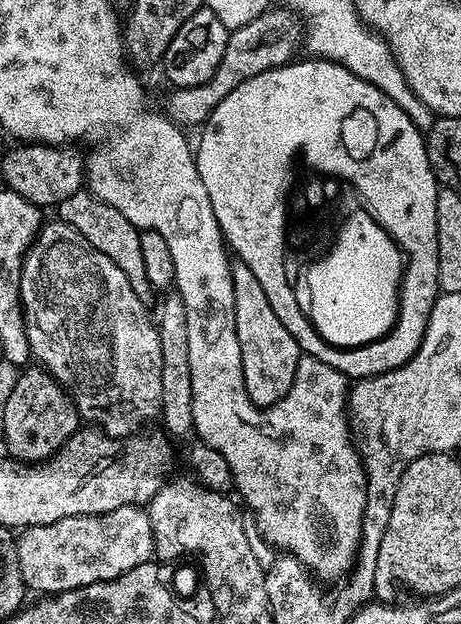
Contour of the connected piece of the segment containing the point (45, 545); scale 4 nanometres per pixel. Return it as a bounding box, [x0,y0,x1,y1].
[16,506,154,596]

